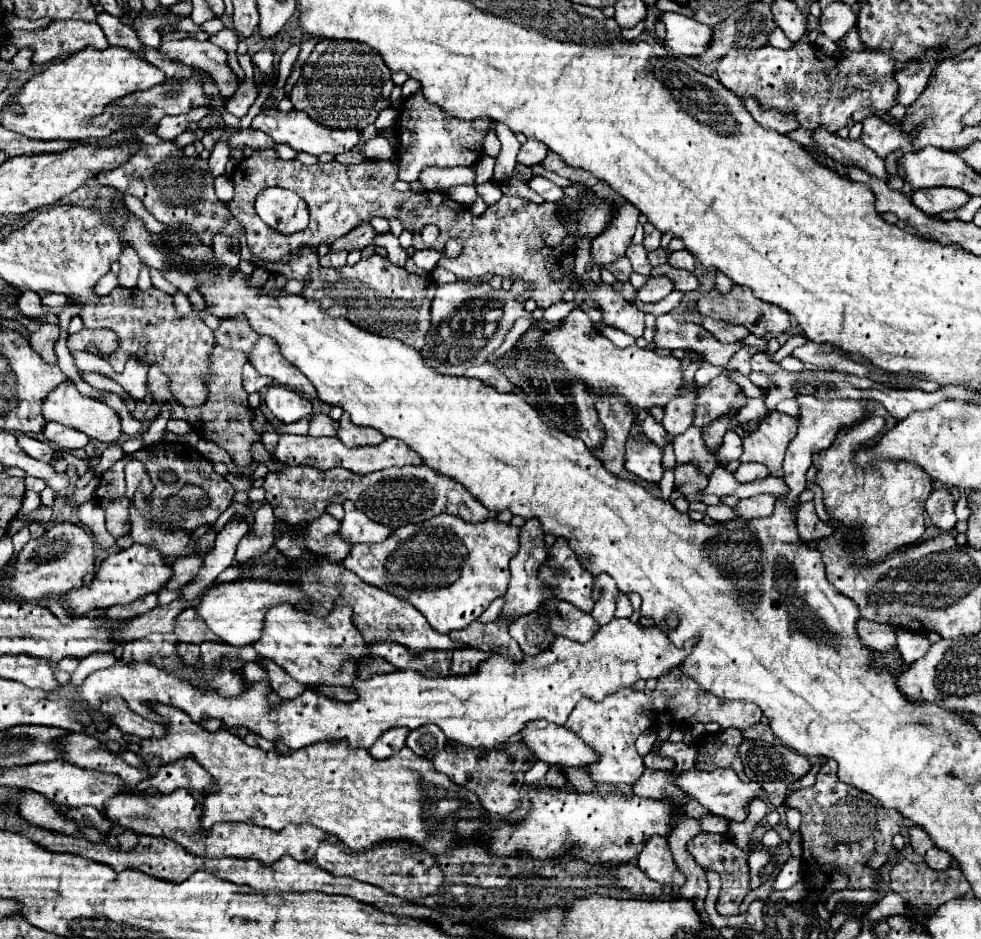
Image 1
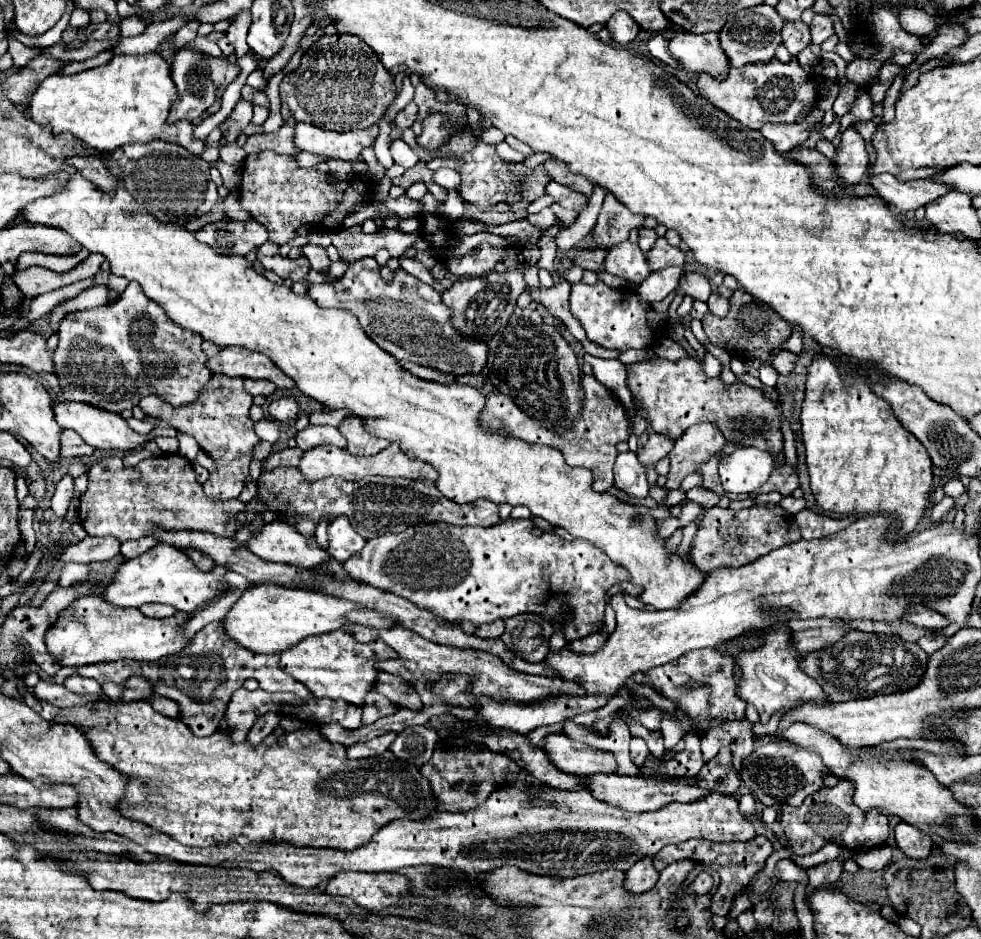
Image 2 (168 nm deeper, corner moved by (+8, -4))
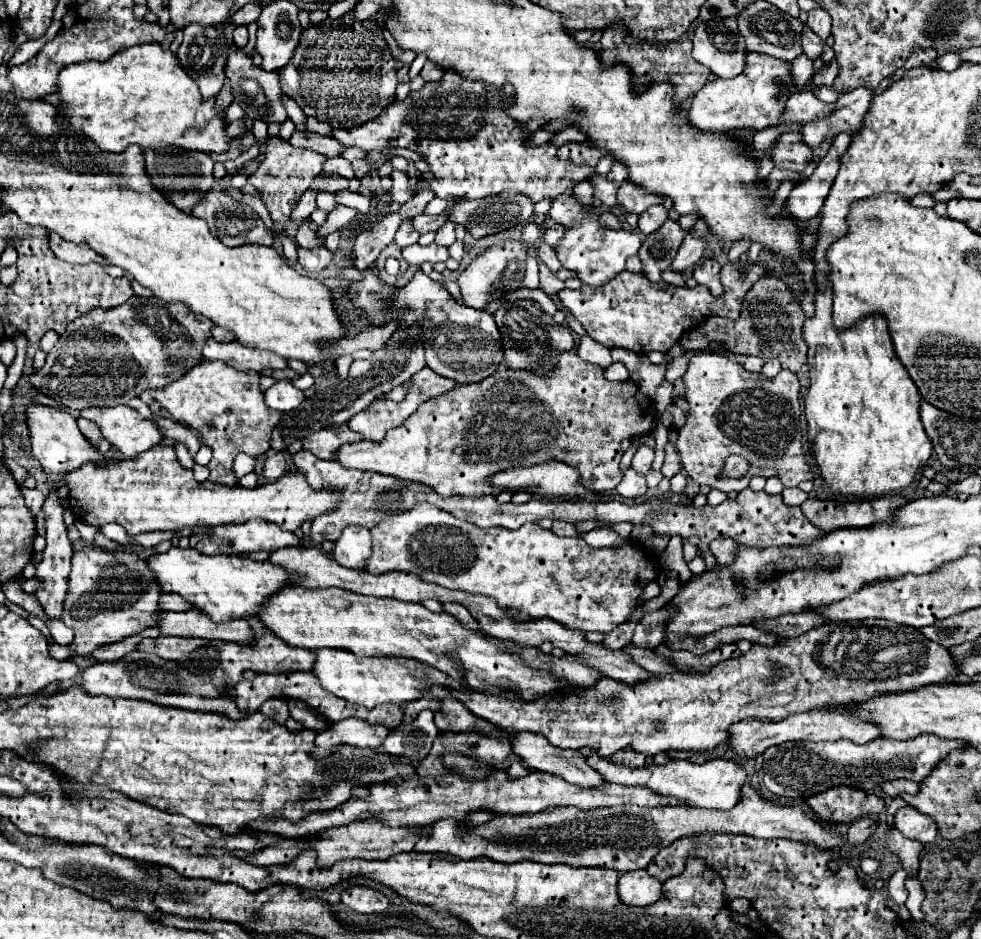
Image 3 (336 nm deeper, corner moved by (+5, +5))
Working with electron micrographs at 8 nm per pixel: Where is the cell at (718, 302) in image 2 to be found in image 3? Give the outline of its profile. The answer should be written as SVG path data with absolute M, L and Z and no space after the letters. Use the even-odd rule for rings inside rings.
M754 265L750 267L746 281L740 281L740 271L736 267L728 267L728 287L722 297L714 297L704 285L696 285L694 289L672 287L664 291L658 285L650 283L650 279L646 279L646 275L642 273L634 275L622 271L622 275L610 279L606 287L566 287L558 293L558 299L574 313L586 333L604 347L624 347L634 353L668 351L684 333L698 327L712 315L738 319L746 291L764 273L766 271L760 265Z

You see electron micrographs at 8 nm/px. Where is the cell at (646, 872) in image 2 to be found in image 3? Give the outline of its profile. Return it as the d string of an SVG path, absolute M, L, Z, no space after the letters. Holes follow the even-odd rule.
M646 869L624 873L618 879L618 895L622 903L644 907L662 895L662 883L648 875Z

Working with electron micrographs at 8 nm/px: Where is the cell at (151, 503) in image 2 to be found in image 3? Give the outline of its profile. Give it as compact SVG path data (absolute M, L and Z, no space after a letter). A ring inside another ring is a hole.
M152 447L134 459L108 461L106 465L86 463L66 475L70 489L68 501L74 515L94 527L120 523L130 535L146 531L178 531L196 525L230 525L250 519L264 519L280 525L284 531L296 531L304 519L316 519L336 507L338 497L330 491L314 491L302 473L286 473L274 483L254 489L224 487L210 481L198 483L192 469L184 469L172 447Z

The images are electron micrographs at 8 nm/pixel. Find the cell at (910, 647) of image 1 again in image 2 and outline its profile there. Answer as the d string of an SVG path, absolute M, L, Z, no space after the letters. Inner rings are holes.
M921 636L919 640L919 646L927 652L927 654L933 654L935 650L939 650L943 644L947 642L947 636Z

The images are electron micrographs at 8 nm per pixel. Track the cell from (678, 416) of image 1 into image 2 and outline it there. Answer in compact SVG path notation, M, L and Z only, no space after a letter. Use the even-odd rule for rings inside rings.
M651 434L649 440L647 440L647 444L641 450L637 450L639 464L643 468L655 466L661 458L665 458L671 452L673 444L675 442L671 438L667 438L667 436L663 436L663 434Z

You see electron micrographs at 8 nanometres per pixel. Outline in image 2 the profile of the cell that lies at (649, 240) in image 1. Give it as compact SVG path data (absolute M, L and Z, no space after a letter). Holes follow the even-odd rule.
M639 228L639 248L643 248L643 252L649 252L655 240L657 240L657 232L653 228Z

